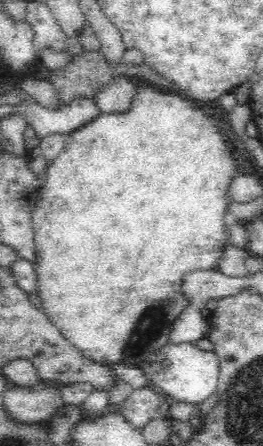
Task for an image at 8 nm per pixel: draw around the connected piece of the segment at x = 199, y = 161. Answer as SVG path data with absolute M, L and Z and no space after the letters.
M139 87L139 99L135 101L131 113L127 115L101 115L97 121L89 123L85 129L79 129L71 133L65 141L65 149L59 153L55 161L47 167L47 179L45 187L41 189L41 197L37 199L31 229L33 229L33 293L41 299L39 311L47 323L73 347L79 351L85 359L91 363L97 363L107 369L115 367L143 367L147 357L167 345L171 339L171 325L173 321L183 313L185 299L181 295L181 275L193 269L213 269L219 259L219 245L225 237L229 237L225 223L229 221L225 211L225 199L227 199L227 185L239 173L239 165L229 157L229 147L221 137L221 131L213 117L205 115L203 109L199 109L191 99L171 93L161 93L151 87Z

